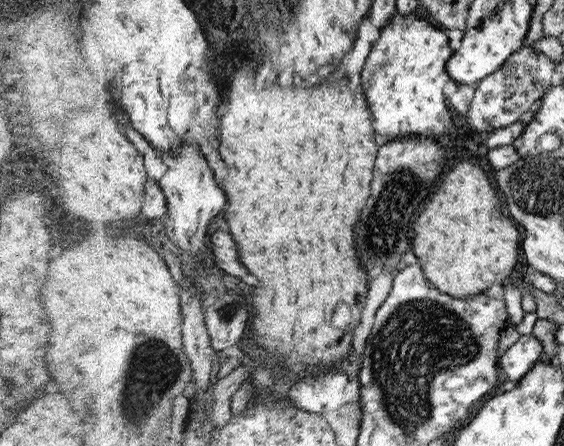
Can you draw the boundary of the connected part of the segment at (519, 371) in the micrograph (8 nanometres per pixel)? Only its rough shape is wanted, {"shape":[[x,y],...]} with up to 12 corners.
{"shape":[[520,335],[504,352],[504,371],[516,382],[543,356],[542,341]]}

